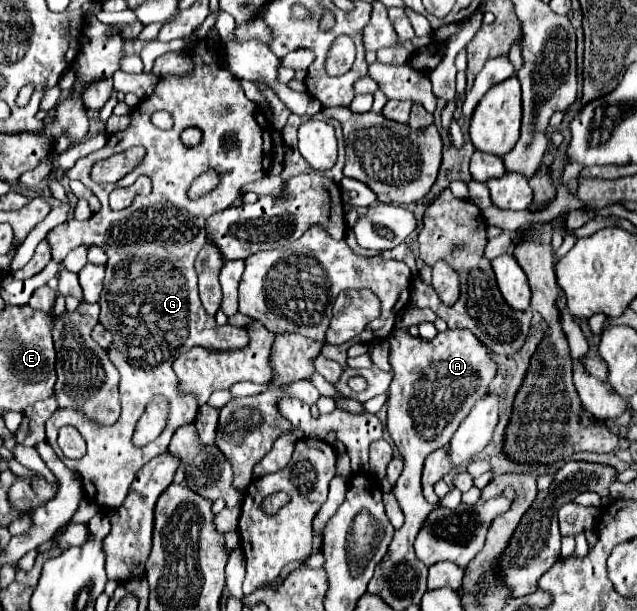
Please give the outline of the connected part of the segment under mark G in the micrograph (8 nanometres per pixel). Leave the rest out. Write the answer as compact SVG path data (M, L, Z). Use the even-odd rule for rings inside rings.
M200 40L192 46L188 56L194 60L194 74L158 80L154 92L132 110L130 126L122 132L110 134L102 150L80 158L68 172L68 178L76 178L94 190L102 202L102 210L90 220L68 220L48 234L52 258L56 262L62 262L66 254L80 244L100 246L108 254L104 292L100 294L98 304L102 308L100 324L114 334L108 356L120 372L122 414L112 426L102 426L78 410L56 410L46 422L46 442L54 448L56 456L82 478L86 494L102 508L118 508L124 502L136 472L154 456L168 450L170 438L178 426L194 422L194 412L198 410L194 396L180 396L176 390L172 362L176 360L178 350L202 346L211 352L235 351L246 348L250 340L246 328L236 328L230 324L218 326L216 320L204 312L198 296L194 260L206 242L206 218L228 208L244 184L266 176L272 164L272 124L264 112L260 112L260 108L246 98L240 80L222 66L222 54L218 48L210 46L206 40ZM156 110L170 112L174 118L174 128L156 128L150 122L150 116ZM190 126L200 128L204 134L198 148L186 148L180 142L180 132ZM134 146L146 148L144 162L140 162L122 180L116 184L96 184L90 178L90 170L96 162ZM208 168L214 168L220 174L220 184L204 198L192 202L186 196L186 190L192 180ZM140 174L150 176L152 192L148 196L136 196L130 208L114 212L108 206L108 194L114 188L132 186ZM158 394L170 404L166 428L154 442L144 448L136 448L132 444L134 426L150 400ZM66 424L76 426L88 444L88 452L80 460L66 458L58 448L58 430Z

